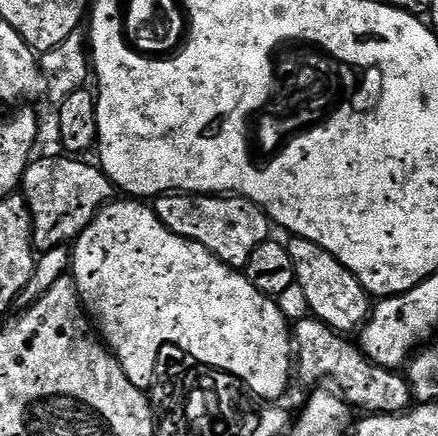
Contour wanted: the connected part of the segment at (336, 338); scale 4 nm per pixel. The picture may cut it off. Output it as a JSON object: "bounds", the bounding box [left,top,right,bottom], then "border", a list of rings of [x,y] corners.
{"bounds":[292,317,412,415],"border":[[[305,317],[292,327],[294,354],[296,356],[296,375],[306,383],[322,385],[327,379],[340,392],[351,408],[371,415],[387,415],[409,411],[412,406],[410,381],[405,374],[389,371],[387,367],[376,365],[365,355],[361,346],[349,343],[349,338],[334,331],[328,324],[313,317]]]}

